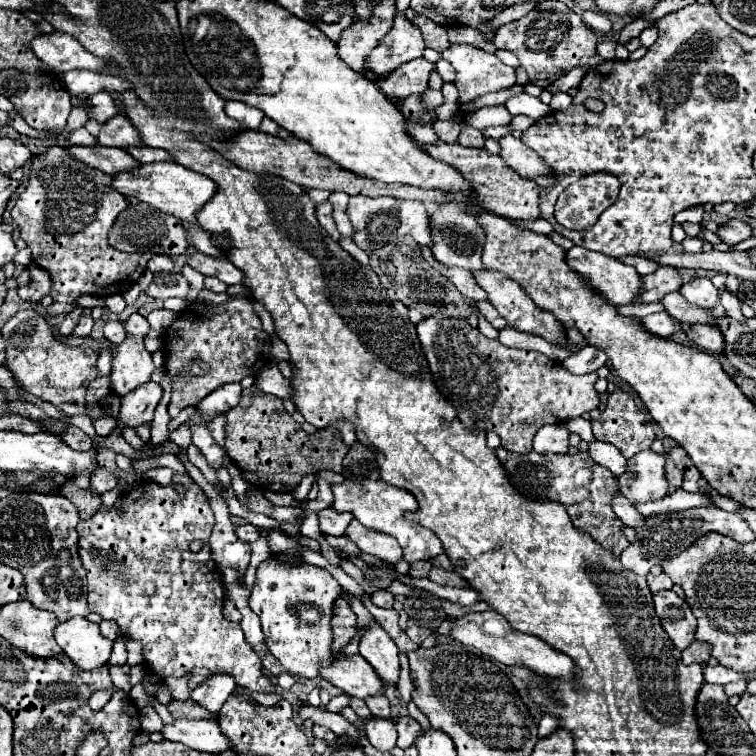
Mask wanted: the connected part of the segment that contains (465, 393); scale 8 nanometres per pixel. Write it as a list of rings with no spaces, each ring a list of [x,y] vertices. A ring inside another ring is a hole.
[[[430,315],[422,319],[416,329],[434,383],[438,391],[452,401],[458,419],[470,429],[498,433],[508,451],[530,453],[532,439],[542,425],[566,423],[600,405],[594,389],[596,373],[574,375],[538,351],[504,347],[496,339],[486,339],[464,319]]]

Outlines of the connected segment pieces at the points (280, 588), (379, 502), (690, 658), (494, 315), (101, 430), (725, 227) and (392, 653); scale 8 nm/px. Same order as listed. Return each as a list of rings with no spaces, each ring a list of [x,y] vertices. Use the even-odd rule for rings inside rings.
[[[274,557],[262,561],[256,569],[256,581],[250,595],[250,607],[262,621],[264,643],[282,667],[306,679],[318,677],[318,669],[332,663],[332,607],[342,587],[322,567],[308,563],[290,565]]]
[[[382,479],[362,481],[362,483],[356,483],[356,481],[332,483],[330,489],[334,493],[334,501],[332,501],[334,511],[352,513],[364,527],[388,533],[394,539],[398,539],[398,543],[402,547],[402,553],[404,553],[404,559],[408,563],[414,563],[414,561],[420,561],[420,559],[432,559],[432,557],[442,553],[442,543],[430,529],[424,529],[422,525],[416,525],[414,521],[406,519],[406,511],[416,511],[418,509],[418,503],[416,503],[414,495],[408,493],[406,489],[398,489],[394,485],[388,485]]]
[[[694,641],[694,643],[682,653],[684,665],[690,665],[690,663],[700,663],[700,665],[704,665],[708,659],[710,659],[708,645],[706,645],[706,643],[698,643],[698,641]]]
[[[480,301],[480,303],[474,303],[476,311],[482,313],[486,317],[486,321],[490,321],[496,329],[502,329],[506,323],[504,323],[504,317],[500,317],[500,313],[488,303],[488,301]]]
[[[102,415],[100,419],[96,419],[94,421],[94,427],[96,427],[96,433],[98,435],[110,435],[112,433],[112,429],[114,429],[114,425],[116,425],[116,419],[112,417],[112,415]]]
[[[728,219],[724,223],[720,223],[716,235],[722,239],[722,243],[726,245],[736,245],[744,239],[748,239],[752,235],[752,229],[748,223],[744,221],[738,221],[738,219]]]
[[[372,623],[364,631],[360,641],[360,655],[374,667],[374,671],[386,685],[398,683],[400,677],[398,647],[378,623]]]

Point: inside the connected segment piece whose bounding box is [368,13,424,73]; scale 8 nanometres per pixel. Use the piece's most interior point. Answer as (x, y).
(404, 42)

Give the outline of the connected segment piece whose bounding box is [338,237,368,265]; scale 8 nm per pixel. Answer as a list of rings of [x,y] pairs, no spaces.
[[[340,237],[340,247],[344,249],[344,251],[348,251],[358,263],[362,263],[362,265],[368,265],[368,255],[352,241],[352,237]]]

